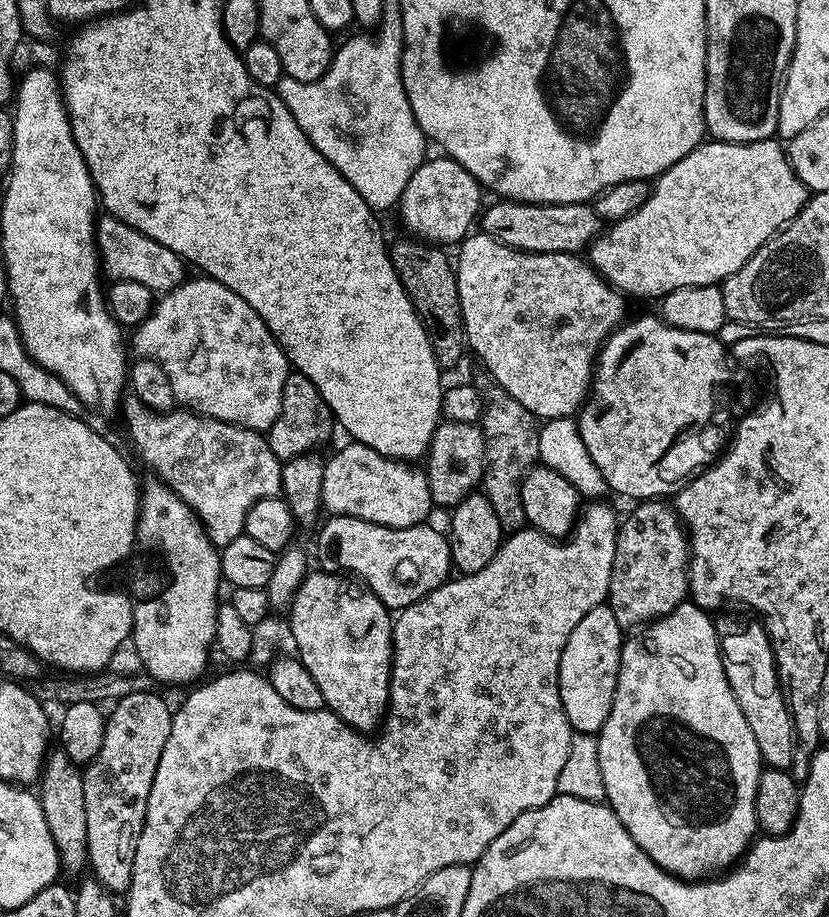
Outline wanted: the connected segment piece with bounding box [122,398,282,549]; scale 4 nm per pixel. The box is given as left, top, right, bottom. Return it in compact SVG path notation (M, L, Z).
M135 398L125 399L123 408L133 446L160 475L157 477L190 505L217 549L244 535L246 514L250 514L254 502L281 495L282 461L270 450L261 433L212 420L191 410L161 414Z

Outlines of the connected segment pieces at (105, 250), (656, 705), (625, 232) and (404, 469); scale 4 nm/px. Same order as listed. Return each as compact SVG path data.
M107 214L101 215L96 222L96 250L103 275L112 282L142 282L142 286L152 293L163 294L171 292L186 279L186 261L174 254L174 250L162 246L162 242L154 242L154 238L146 238L146 234Z
M685 602L666 614L660 620L654 620L639 634L623 641L620 649L620 677L616 679L616 694L612 703L610 718L600 728L596 745L598 760L602 766L602 780L606 782L606 803L620 821L622 826L644 850L651 860L660 868L673 874L683 874L688 878L700 878L712 874L715 868L727 870L739 861L748 851L758 832L756 822L756 791L758 778L762 771L762 761L758 742L754 742L754 733L742 714L742 706L738 706L738 698L734 698L734 690L730 690L730 682L726 682L726 670L720 657L720 636L717 625L705 609L696 604Z
M715 138L702 142L686 158L655 177L646 202L634 214L615 221L609 232L601 231L587 249L588 263L605 282L628 298L662 298L682 286L719 285L730 274L742 270L745 262L808 203L808 187L796 177L785 145L779 142L776 138L749 144L728 144Z
M348 442L332 457L327 457L322 482L322 508L334 516L353 516L391 528L409 528L423 524L434 511L428 477L423 471L415 472L411 463L390 460L370 450L370 446Z

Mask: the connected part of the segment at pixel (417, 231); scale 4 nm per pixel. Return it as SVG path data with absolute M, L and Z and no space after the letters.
M447 154L425 159L402 190L398 211L413 237L437 246L459 245L473 231L485 203L485 189L462 165Z

